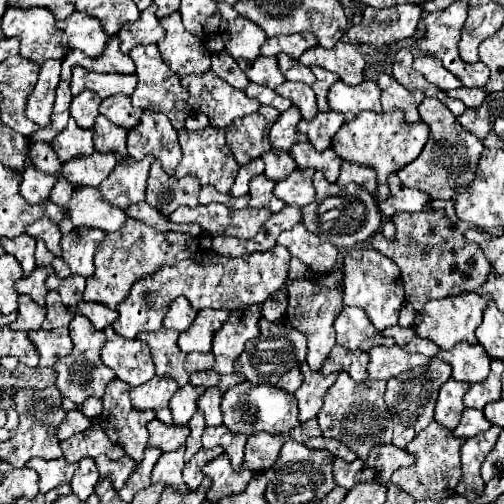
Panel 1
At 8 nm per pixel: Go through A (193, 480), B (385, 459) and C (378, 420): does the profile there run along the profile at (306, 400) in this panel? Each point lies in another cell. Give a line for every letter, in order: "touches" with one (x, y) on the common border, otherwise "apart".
A: apart
B: apart
C: touches (325, 394)

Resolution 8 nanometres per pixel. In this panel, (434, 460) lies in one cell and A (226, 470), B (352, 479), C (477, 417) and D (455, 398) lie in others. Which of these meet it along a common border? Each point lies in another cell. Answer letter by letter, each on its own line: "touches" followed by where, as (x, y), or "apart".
A: apart
B: apart
C: touches (457, 436)
D: touches (443, 425)

